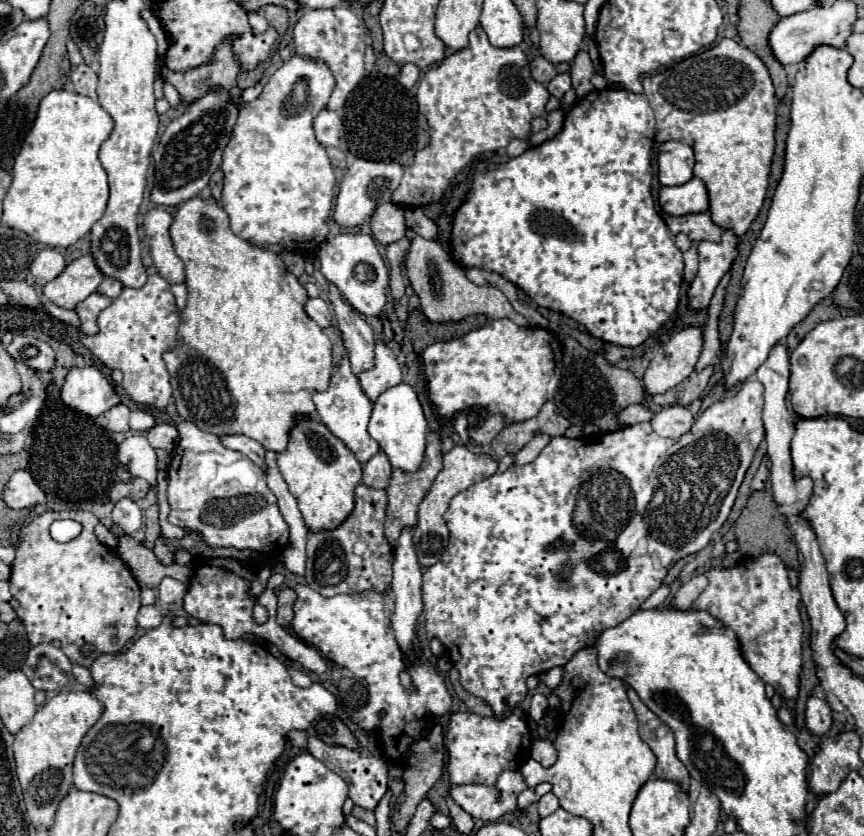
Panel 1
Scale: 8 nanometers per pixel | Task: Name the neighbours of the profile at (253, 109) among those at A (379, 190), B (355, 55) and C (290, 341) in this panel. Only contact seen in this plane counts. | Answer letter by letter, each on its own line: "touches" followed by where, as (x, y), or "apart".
A: touches (334, 201)
B: touches (328, 68)
C: touches (232, 230)

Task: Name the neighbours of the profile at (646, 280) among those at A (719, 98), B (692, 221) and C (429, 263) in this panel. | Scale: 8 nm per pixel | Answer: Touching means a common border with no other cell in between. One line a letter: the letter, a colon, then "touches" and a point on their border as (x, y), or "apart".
A: touches (653, 117)
B: touches (667, 225)
C: touches (452, 259)

